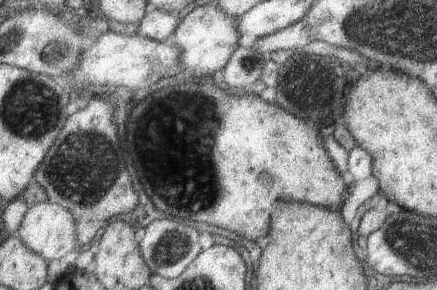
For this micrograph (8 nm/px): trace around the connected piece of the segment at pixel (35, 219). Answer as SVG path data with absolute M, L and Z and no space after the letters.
M51 201L30 206L21 221L17 235L23 238L35 253L43 255L48 262L70 259L81 249L74 213Z

